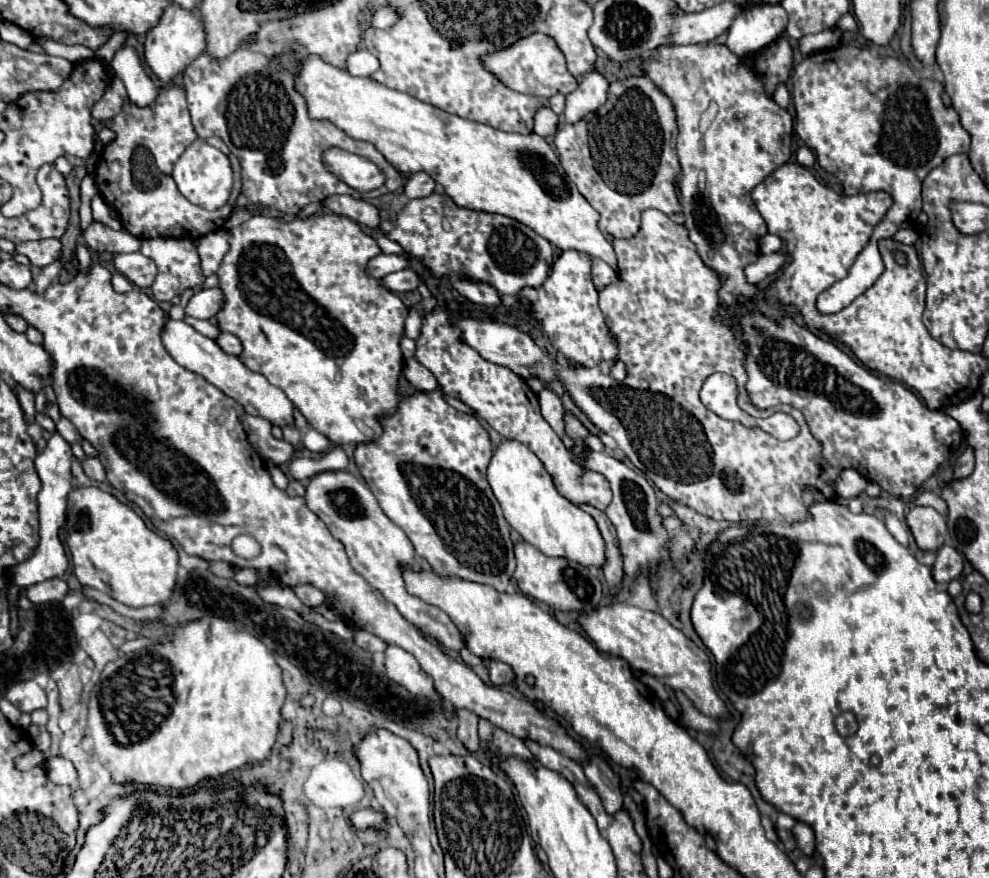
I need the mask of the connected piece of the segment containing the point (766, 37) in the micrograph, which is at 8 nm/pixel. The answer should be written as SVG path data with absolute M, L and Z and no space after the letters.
M752 5L744 9L728 31L728 49L738 57L754 57L766 45L776 41L788 25L782 5Z

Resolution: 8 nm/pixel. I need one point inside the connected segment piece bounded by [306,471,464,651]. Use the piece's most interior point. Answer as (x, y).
(376, 547)

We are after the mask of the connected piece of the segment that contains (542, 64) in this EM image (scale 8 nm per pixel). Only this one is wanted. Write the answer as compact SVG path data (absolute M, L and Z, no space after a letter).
M532 33L530 37L522 37L506 49L486 53L480 57L480 63L488 73L496 75L498 81L502 81L506 87L518 93L552 97L556 93L572 93L578 85L574 77L570 79L570 71L566 69L566 59L558 43L546 33Z

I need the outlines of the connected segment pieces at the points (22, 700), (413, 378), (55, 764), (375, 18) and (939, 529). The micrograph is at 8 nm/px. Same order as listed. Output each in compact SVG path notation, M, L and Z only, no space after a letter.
M20 681L12 685L4 695L12 705L16 705L22 713L32 713L34 709L46 707L46 693L44 689L34 681Z
M406 359L404 361L404 369L402 375L408 379L408 383L416 389L416 391L434 391L438 387L436 377L424 367L420 365L416 359Z
M50 757L46 761L44 769L46 769L50 781L56 783L56 785L70 785L70 787L78 785L78 773L76 773L76 769L64 757Z
M389 5L374 11L372 15L372 27L378 27L378 29L390 29L394 23L398 23L400 15L396 9L391 8Z
M912 507L906 521L922 551L938 551L944 545L946 519L932 507Z

